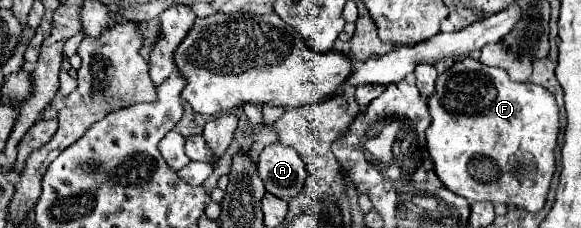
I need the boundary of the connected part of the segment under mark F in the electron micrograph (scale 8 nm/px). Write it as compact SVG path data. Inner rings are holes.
M464 58L460 62L456 62L452 68L444 70L438 80L436 80L436 92L434 96L428 98L428 110L430 110L430 116L432 116L432 124L426 132L426 138L428 138L428 152L434 160L434 172L436 176L440 178L440 182L452 190L454 194L458 196L464 196L466 200L488 200L492 204L496 202L502 202L502 204L514 204L518 208L524 208L528 212L538 212L544 208L546 204L546 196L548 196L548 190L550 190L550 184L552 184L552 176L554 176L554 170L556 170L556 142L558 142L558 134L560 134L560 114L558 114L558 106L556 106L556 100L550 92L546 92L546 88L538 86L538 84L532 84L532 82L512 82L508 78L508 74L502 70L502 68L490 68L490 66L484 66L482 62L474 60L474 58Z

